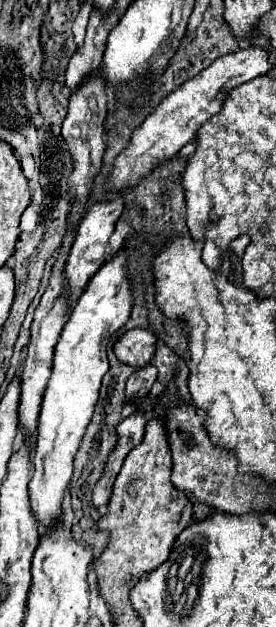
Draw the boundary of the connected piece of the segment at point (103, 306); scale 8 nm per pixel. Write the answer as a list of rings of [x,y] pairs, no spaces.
[[[117,255],[91,277],[55,345],[57,355],[53,357],[53,371],[43,393],[37,425],[37,447],[31,459],[35,471],[33,479],[29,481],[29,505],[41,529],[39,535],[47,533],[55,523],[59,523],[59,517],[63,513],[61,505],[71,481],[73,457],[79,449],[87,423],[91,421],[93,407],[99,397],[101,379],[109,369],[105,347],[109,343],[109,337],[127,323],[131,305],[133,295],[131,285],[125,277],[125,255]]]

